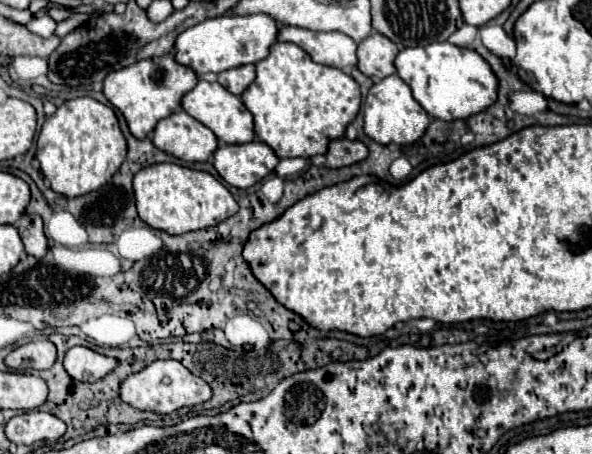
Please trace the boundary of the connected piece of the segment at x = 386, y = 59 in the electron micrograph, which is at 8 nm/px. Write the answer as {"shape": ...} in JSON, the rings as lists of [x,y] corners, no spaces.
{"shape":[[[374,32],[358,44],[358,70],[370,78],[382,80],[396,72],[394,56],[398,46],[386,36]]]}

